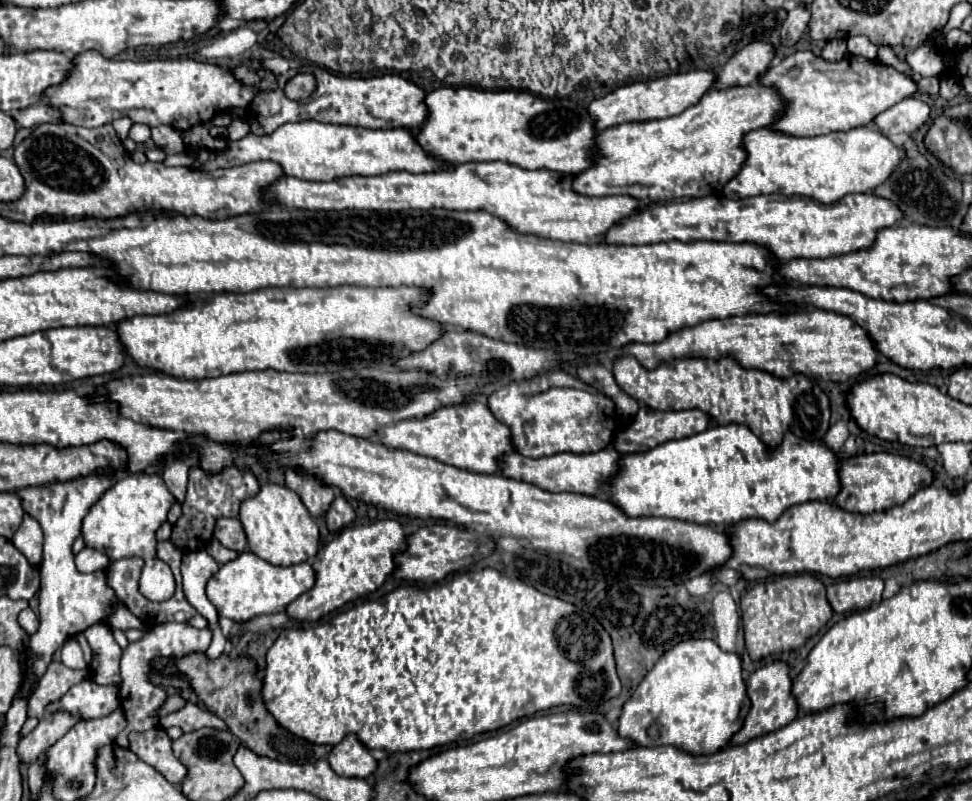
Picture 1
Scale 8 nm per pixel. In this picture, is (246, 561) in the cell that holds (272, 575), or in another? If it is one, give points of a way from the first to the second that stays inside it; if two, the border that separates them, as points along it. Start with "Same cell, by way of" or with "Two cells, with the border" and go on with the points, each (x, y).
Same cell, by way of (268, 572)

